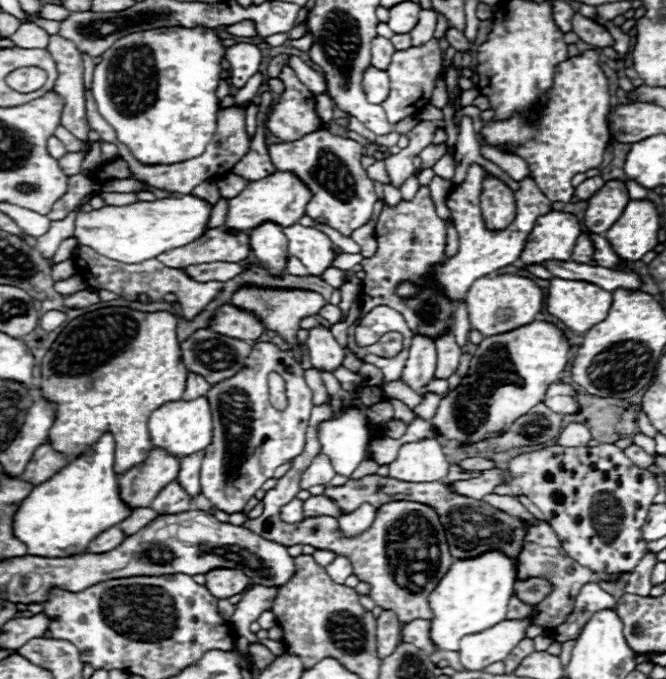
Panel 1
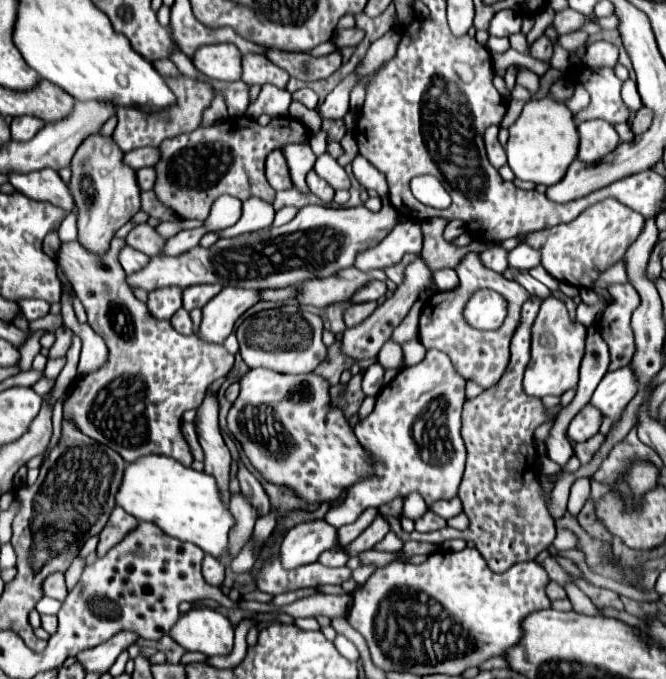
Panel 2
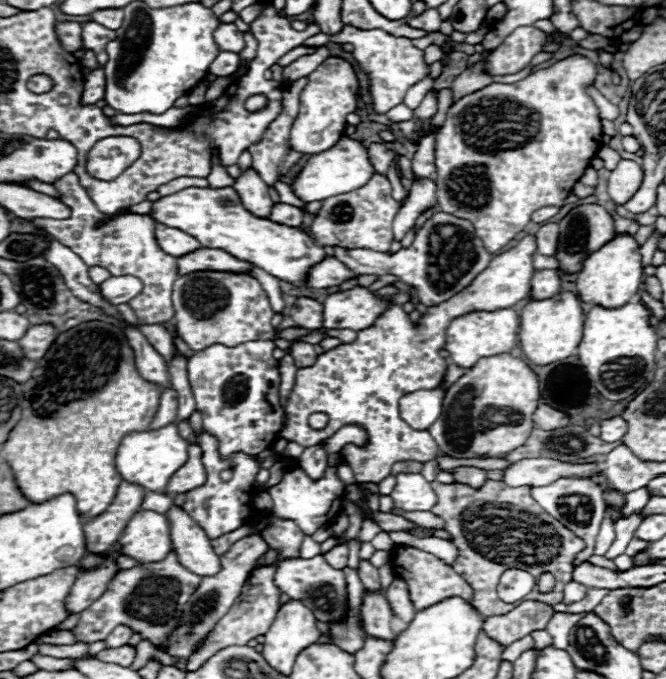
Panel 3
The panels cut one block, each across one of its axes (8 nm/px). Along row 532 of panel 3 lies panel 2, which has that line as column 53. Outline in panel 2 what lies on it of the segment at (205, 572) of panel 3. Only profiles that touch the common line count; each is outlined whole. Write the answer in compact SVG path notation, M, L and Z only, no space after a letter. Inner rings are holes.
M38 170L30 174L10 174L10 184L24 196L40 202L50 202L66 212L74 210L74 200L68 186L62 182L56 170Z

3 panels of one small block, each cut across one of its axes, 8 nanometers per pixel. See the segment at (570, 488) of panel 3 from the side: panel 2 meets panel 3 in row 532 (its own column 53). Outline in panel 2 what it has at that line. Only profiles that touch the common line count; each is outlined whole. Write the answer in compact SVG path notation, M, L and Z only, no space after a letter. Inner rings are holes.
M58 572L52 574L52 576L48 576L48 580L44 582L44 594L62 602L66 598L66 594L68 594L66 584L64 584L64 576L58 574Z

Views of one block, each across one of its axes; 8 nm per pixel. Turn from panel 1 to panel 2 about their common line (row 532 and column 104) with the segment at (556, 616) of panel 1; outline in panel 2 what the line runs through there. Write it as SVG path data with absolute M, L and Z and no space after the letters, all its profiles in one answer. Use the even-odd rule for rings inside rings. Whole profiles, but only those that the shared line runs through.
M114 508L108 524L100 532L100 542L98 542L98 548L96 548L96 556L104 556L112 546L116 546L136 526L138 526L138 520L134 516L130 516L122 508Z

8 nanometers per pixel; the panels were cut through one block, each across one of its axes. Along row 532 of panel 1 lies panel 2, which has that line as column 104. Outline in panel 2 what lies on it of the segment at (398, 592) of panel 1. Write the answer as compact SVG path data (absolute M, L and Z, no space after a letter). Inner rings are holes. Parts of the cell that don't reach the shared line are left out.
M114 238L110 250L104 256L96 256L80 248L78 242L64 242L56 252L56 264L82 300L88 324L98 336L104 338L108 346L108 360L104 366L74 382L72 392L64 400L64 418L76 424L76 428L92 440L116 450L126 462L148 454L164 454L184 466L190 466L194 458L180 430L182 414L200 406L206 388L232 370L234 356L220 344L206 344L196 336L182 336L170 326L168 320L156 320L148 312L146 302L140 302L126 284L126 273L118 262L118 254L124 246L124 238Z

